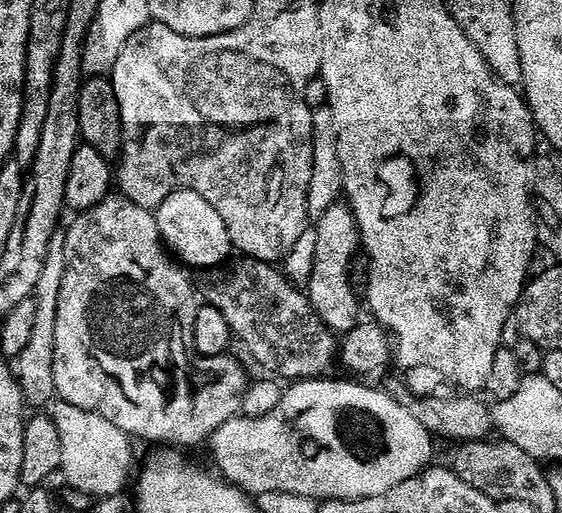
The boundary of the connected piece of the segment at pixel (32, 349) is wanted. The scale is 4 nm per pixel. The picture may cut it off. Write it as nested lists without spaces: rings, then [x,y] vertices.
[[[57,230],[50,242],[50,250],[47,251],[46,263],[42,268],[42,275],[38,278],[38,286],[35,287],[33,297],[36,301],[34,326],[31,327],[30,340],[23,348],[22,354],[17,357],[16,369],[25,403],[34,410],[45,409],[51,405],[56,395],[54,386],[54,347],[55,327],[57,325],[58,300],[61,297],[62,283],[68,265],[67,233]]]

